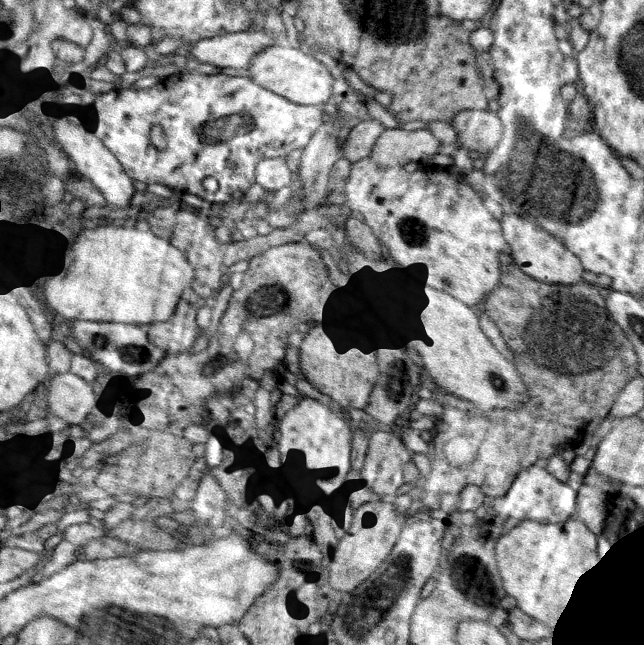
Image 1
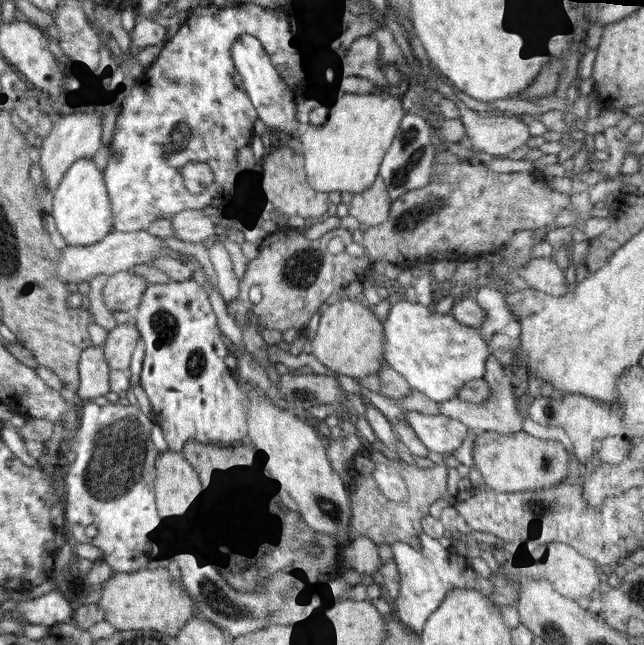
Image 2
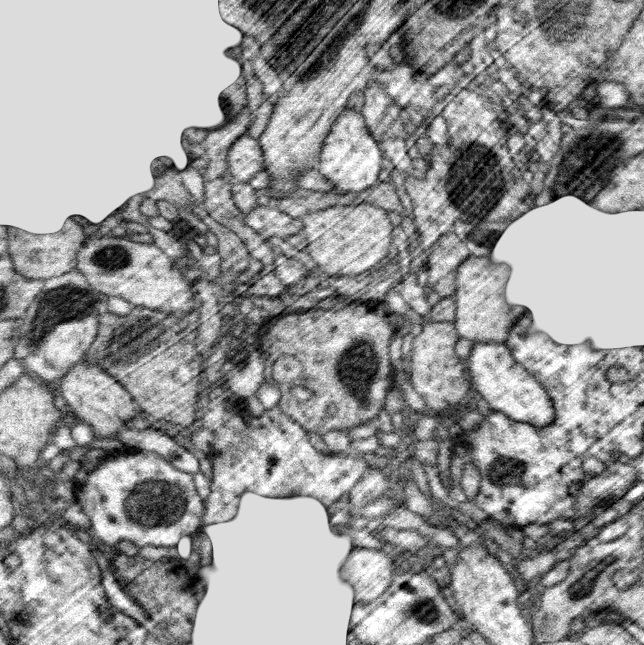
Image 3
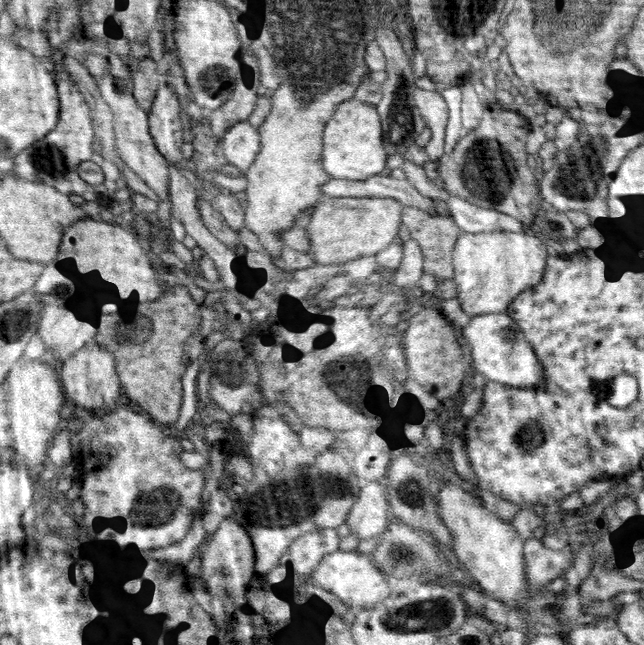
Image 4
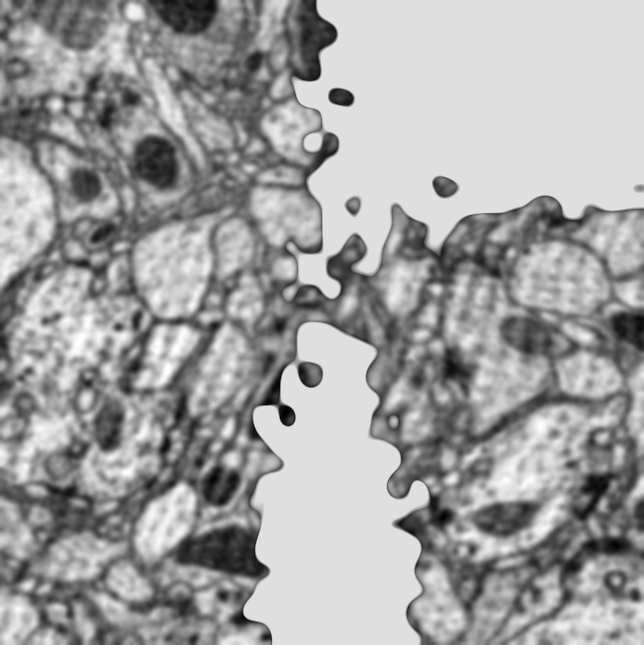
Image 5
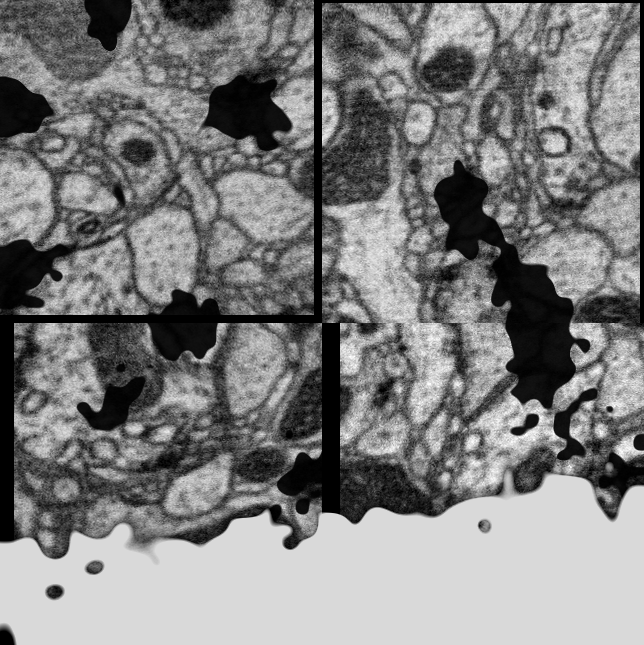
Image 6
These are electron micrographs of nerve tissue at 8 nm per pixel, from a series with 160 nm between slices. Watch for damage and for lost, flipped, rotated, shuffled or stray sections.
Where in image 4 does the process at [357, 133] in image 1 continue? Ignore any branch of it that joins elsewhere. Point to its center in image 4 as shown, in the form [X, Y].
[305, 558]

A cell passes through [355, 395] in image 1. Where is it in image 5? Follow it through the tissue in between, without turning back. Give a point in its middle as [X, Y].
[297, 217]

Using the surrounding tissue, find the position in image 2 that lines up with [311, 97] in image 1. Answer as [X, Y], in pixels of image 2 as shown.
[97, 214]

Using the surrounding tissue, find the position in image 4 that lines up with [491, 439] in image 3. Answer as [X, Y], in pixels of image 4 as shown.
[501, 418]

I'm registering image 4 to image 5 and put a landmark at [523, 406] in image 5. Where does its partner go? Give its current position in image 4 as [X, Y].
[144, 393]

